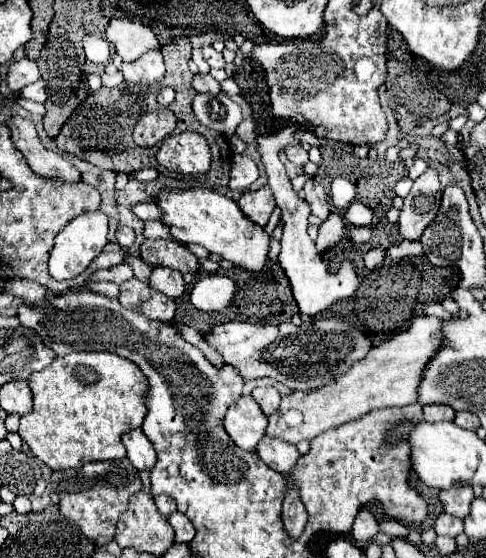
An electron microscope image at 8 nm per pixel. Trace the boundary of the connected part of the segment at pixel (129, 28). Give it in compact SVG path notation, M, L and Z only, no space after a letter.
M112 18L106 30L106 38L124 62L134 62L150 50L160 50L160 42L152 28L138 20Z

